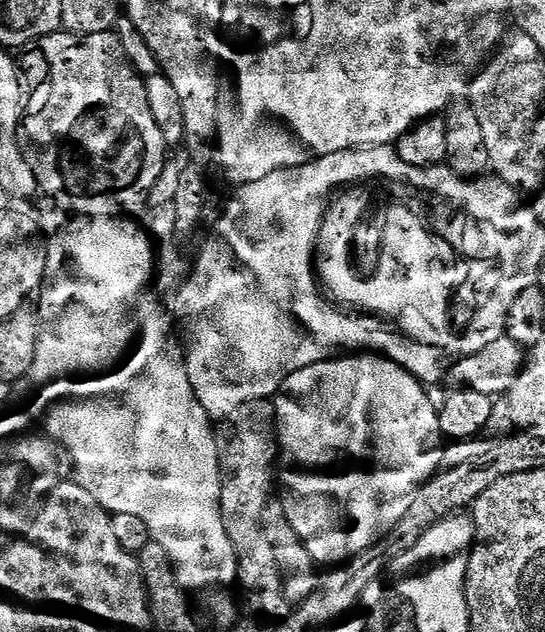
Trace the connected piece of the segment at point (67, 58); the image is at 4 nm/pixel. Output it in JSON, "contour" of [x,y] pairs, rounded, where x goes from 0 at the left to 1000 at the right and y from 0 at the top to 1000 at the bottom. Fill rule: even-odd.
{"contour":[[[106,49],[79,59],[75,65],[79,89],[86,93],[86,128],[66,142],[46,165],[46,182],[31,198],[35,236],[42,241],[46,256],[53,256],[53,269],[61,269],[61,282],[68,282],[73,305],[94,316],[103,316],[119,334],[145,345],[169,342],[202,342],[206,345],[255,345],[273,329],[273,304],[281,301],[288,282],[295,282],[295,269],[310,256],[310,236],[303,218],[295,218],[295,206],[288,193],[281,193],[281,174],[273,174],[273,155],[264,122],[255,120],[240,108],[240,100],[222,79],[222,66],[209,49],[161,57],[136,57],[130,51]]]}

